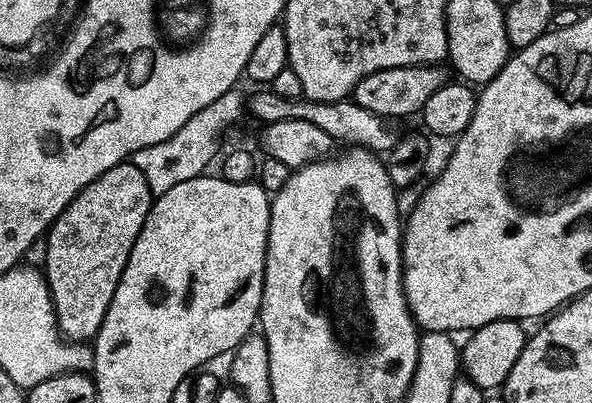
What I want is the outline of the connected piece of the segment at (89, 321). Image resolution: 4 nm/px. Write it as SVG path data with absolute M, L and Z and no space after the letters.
M125 162L106 170L106 174L94 178L94 182L90 182L90 186L86 186L73 198L70 206L66 206L63 214L48 229L46 233L48 249L44 252L42 271L52 295L56 324L64 339L73 342L91 341L102 326L102 318L106 318L106 310L110 310L114 290L118 290L122 270L126 270L130 250L146 222L153 199L150 186L146 186L146 177L142 174L142 170L138 170L138 166L130 162Z

